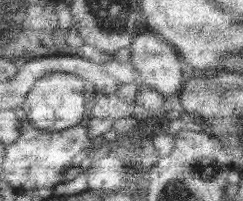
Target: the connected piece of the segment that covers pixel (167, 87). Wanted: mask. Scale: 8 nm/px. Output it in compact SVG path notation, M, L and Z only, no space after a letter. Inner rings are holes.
M154 33L136 35L130 43L130 65L136 71L142 85L158 91L166 101L174 97L182 85L184 77L180 75L180 55L170 43L160 39Z

